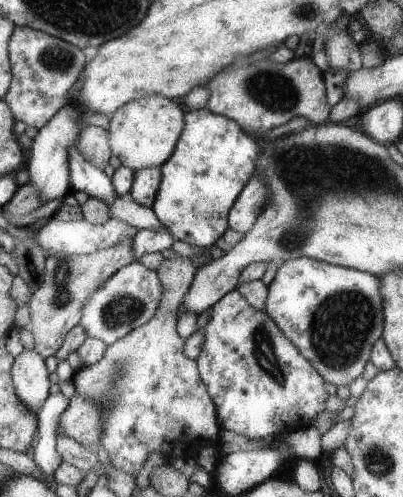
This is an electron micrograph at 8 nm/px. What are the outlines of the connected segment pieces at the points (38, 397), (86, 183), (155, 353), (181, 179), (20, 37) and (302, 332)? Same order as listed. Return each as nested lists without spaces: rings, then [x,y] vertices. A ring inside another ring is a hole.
[[[26,350],[18,356],[12,368],[13,387],[28,410],[36,413],[50,394],[50,379],[45,357],[36,351]]]
[[[76,147],[69,150],[69,172],[72,174],[72,192],[84,192],[89,198],[101,200],[109,207],[118,198],[113,179],[86,160]]]
[[[177,254],[176,259],[164,259],[157,273],[165,285],[165,295],[154,318],[129,332],[124,338],[118,339],[116,343],[108,345],[104,356],[98,362],[83,365],[73,374],[74,394],[97,401],[103,409],[104,432],[99,446],[104,446],[109,452],[110,466],[122,469],[135,477],[152,452],[160,452],[168,458],[178,458],[181,444],[182,458],[195,459],[203,448],[214,446],[218,449],[222,428],[217,419],[217,407],[209,395],[208,386],[201,379],[197,361],[186,356],[185,339],[176,331],[178,308],[183,304],[197,270],[188,257]]]
[[[206,107],[198,110],[191,110],[189,114],[185,116],[184,130],[182,130],[178,137],[176,148],[174,148],[172,156],[170,156],[170,158],[168,158],[168,160],[160,167],[162,176],[160,184],[158,185],[160,190],[158,190],[156,202],[154,202],[151,208],[154,211],[154,214],[156,214],[156,216],[162,221],[162,224],[170,230],[175,240],[182,240],[182,242],[187,242],[188,244],[192,244],[192,246],[198,246],[198,248],[206,249],[214,245],[224,232],[229,229],[227,218],[230,209],[234,202],[236,202],[236,199],[240,192],[242,192],[244,186],[246,186],[246,183],[250,180],[250,178],[252,178],[252,175],[256,174],[257,171],[257,160],[261,151],[260,146],[258,146],[253,137],[253,135],[247,133],[236,121],[233,121],[228,117],[218,115],[217,113],[210,112]]]
[[[17,27],[9,40],[9,60],[12,64],[13,80],[8,94],[3,99],[13,109],[14,116],[26,126],[40,130],[52,122],[62,106],[68,102],[70,90],[83,74],[86,56],[82,49],[49,33],[30,27]]]
[[[298,257],[279,263],[274,280],[267,285],[263,310],[277,321],[282,332],[297,345],[302,356],[313,364],[326,382],[336,387],[346,387],[358,376],[362,376],[364,366],[372,358],[372,344],[384,334],[384,304],[380,278],[373,273],[331,265],[310,257]]]

